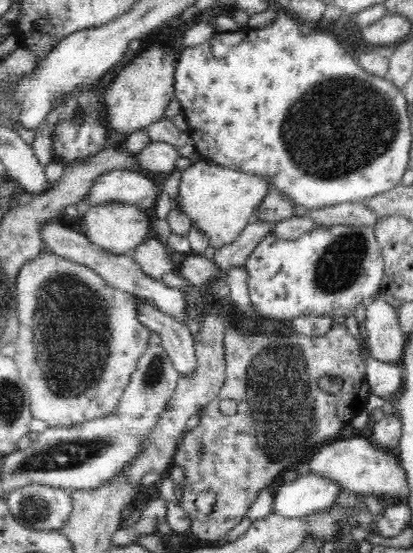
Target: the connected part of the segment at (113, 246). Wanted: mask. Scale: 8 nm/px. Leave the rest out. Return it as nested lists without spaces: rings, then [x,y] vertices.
[[[107,202],[91,206],[84,213],[78,227],[91,242],[101,249],[114,254],[127,254],[131,253],[135,246],[141,245],[147,239],[152,225],[153,223],[149,221],[145,210],[127,203]]]

